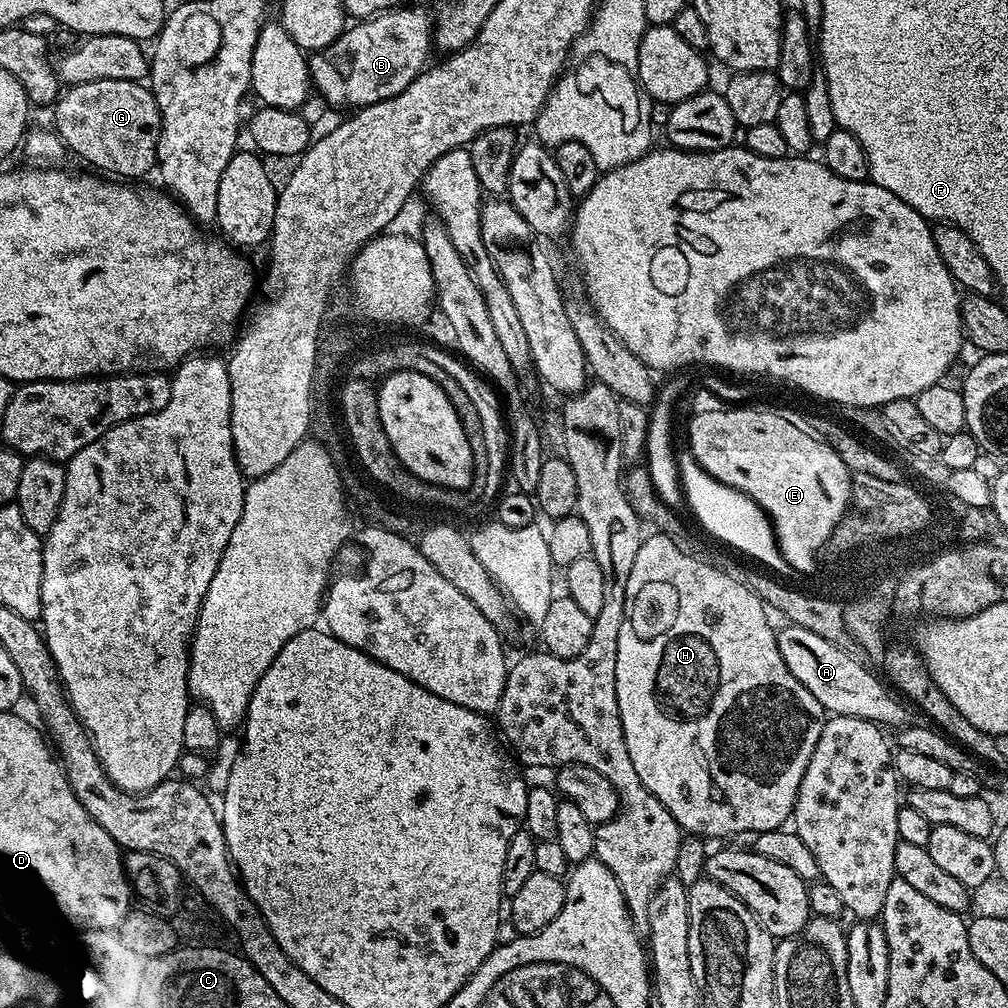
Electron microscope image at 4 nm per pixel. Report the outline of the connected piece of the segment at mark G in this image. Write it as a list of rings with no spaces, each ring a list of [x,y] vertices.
[[[125,80],[73,84],[57,99],[54,111],[54,131],[63,140],[65,149],[71,155],[73,152],[81,156],[86,163],[101,168],[96,169],[101,173],[132,178],[128,176],[144,176],[156,168],[160,107],[156,105],[151,87]]]

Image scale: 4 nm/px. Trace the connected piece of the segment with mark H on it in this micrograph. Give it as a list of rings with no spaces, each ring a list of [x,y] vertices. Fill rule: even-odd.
[[[645,535],[641,539],[638,558],[634,558],[630,578],[626,582],[622,634],[618,634],[616,693],[622,734],[626,738],[626,750],[630,750],[630,762],[634,762],[634,770],[638,770],[642,786],[646,786],[646,790],[650,790],[650,794],[654,794],[654,798],[658,798],[658,802],[670,810],[685,833],[693,832],[696,836],[740,836],[743,832],[755,834],[783,828],[792,820],[802,774],[806,774],[806,766],[810,766],[810,754],[814,754],[814,746],[818,746],[818,734],[822,734],[826,719],[822,702],[818,702],[818,698],[814,698],[814,694],[810,694],[810,690],[806,690],[806,686],[802,686],[802,682],[790,674],[786,662],[782,662],[776,641],[777,629],[772,628],[768,621],[769,609],[743,580],[734,581],[713,566],[684,554],[668,536],[653,535]]]

